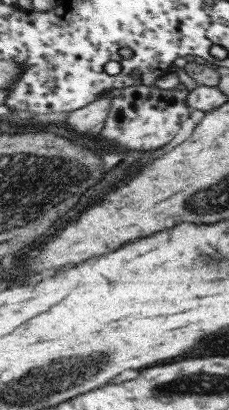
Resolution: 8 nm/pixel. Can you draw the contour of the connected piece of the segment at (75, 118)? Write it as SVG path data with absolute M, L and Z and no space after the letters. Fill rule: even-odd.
M112 92L102 98L96 98L96 101L80 110L69 113L66 118L66 128L72 128L78 134L86 134L90 130L96 132L106 119L110 99Z

